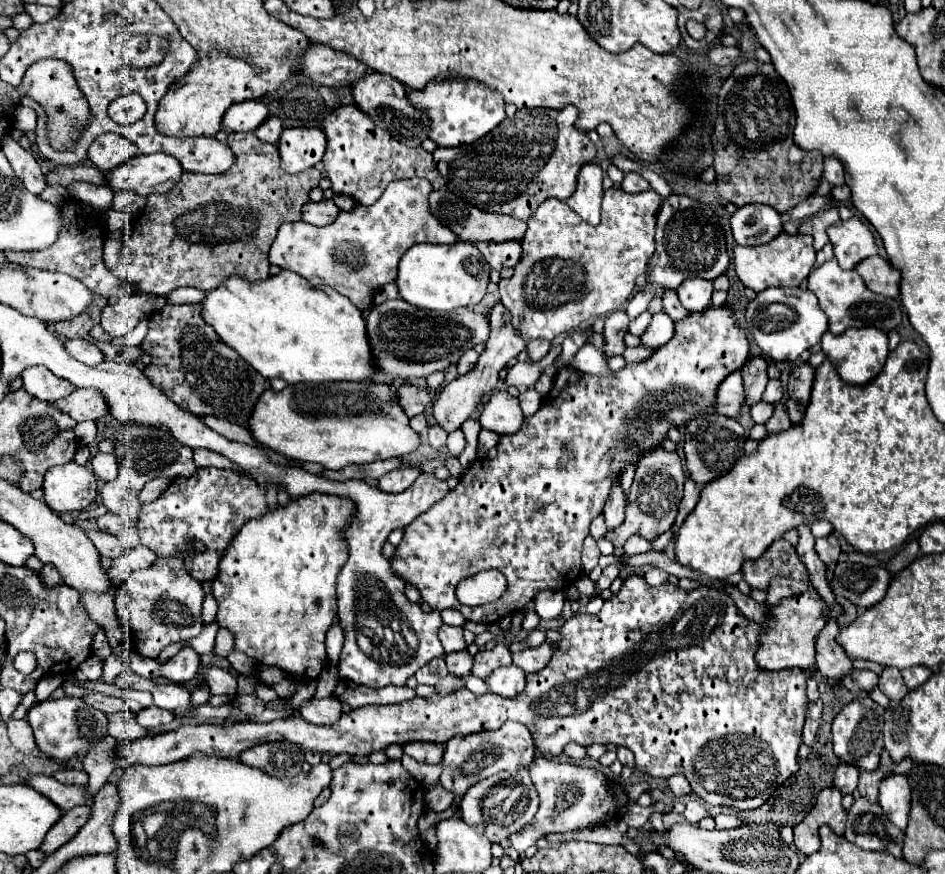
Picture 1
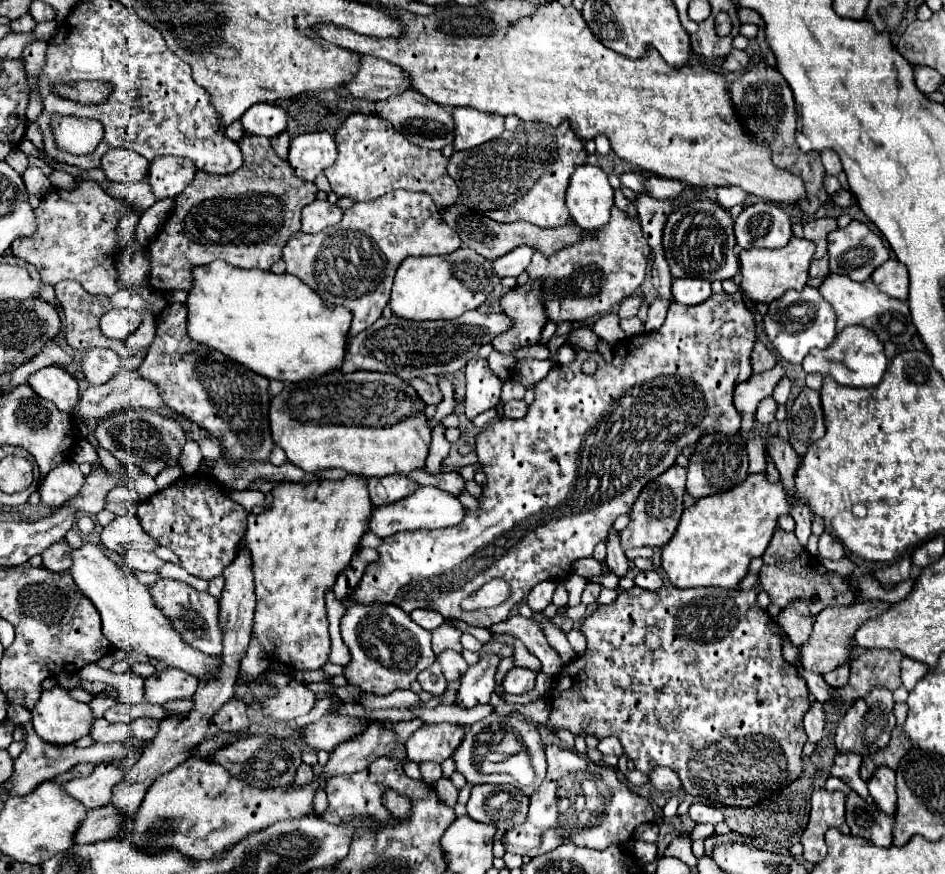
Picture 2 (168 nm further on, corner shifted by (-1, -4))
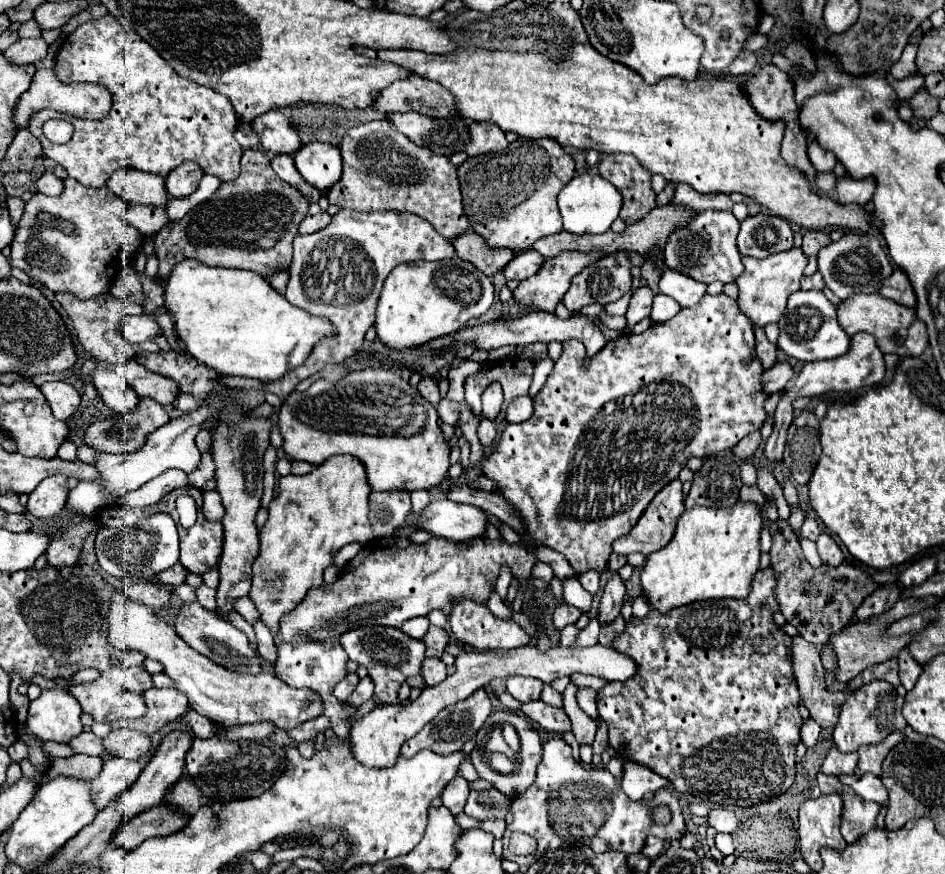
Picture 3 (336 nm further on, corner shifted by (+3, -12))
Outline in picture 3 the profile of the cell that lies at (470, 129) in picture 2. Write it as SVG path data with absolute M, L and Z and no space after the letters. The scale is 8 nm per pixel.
M470 124L470 144L466 146L468 156L478 156L486 152L498 152L508 146L506 136L498 124Z

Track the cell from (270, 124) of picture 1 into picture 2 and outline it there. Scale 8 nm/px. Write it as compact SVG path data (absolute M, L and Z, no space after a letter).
M284 132L282 136L272 138L270 142L272 142L274 152L276 152L282 160L286 160L286 158L288 158L288 146L290 146L290 136L288 136L288 132Z

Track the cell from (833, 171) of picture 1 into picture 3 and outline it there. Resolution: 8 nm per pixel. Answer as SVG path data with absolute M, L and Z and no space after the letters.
M810 142L808 146L808 158L814 164L818 172L832 172L836 166L836 156L828 150L822 150L816 142Z

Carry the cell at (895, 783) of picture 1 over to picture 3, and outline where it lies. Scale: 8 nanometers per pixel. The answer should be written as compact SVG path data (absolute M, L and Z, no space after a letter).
M864 774L864 776L838 776L842 784L848 784L858 796L862 796L862 800L870 800L870 802L878 802L884 804L888 800L888 790L882 784L882 780L874 774Z

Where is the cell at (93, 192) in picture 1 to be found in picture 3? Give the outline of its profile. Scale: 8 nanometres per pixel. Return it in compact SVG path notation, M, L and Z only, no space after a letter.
M44 172L44 174L40 176L40 180L36 182L36 188L38 188L38 192L42 192L42 194L46 194L46 196L58 196L58 194L62 194L62 190L64 190L62 180L56 178L56 176L50 174L50 172Z

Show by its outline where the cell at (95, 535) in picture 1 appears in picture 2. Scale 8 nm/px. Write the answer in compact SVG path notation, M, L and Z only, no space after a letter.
M126 552L124 556L128 568L140 570L140 572L158 572L164 564L154 552Z

